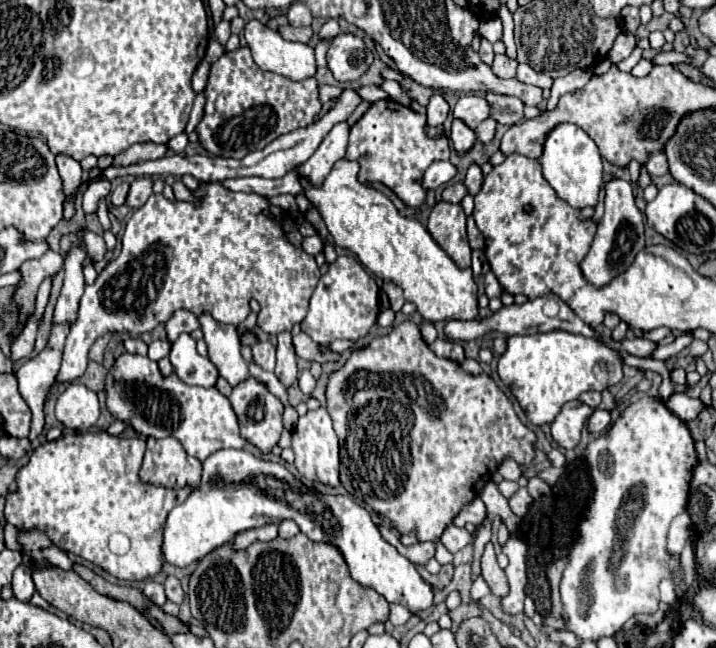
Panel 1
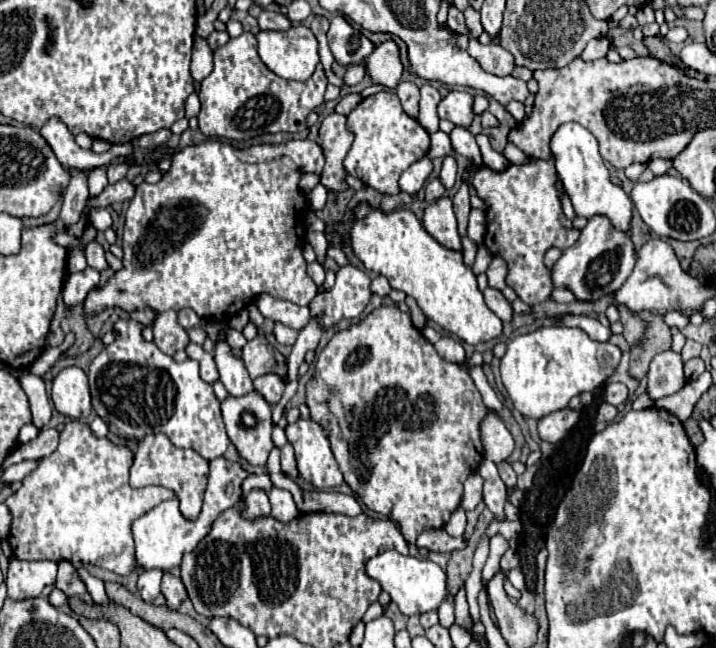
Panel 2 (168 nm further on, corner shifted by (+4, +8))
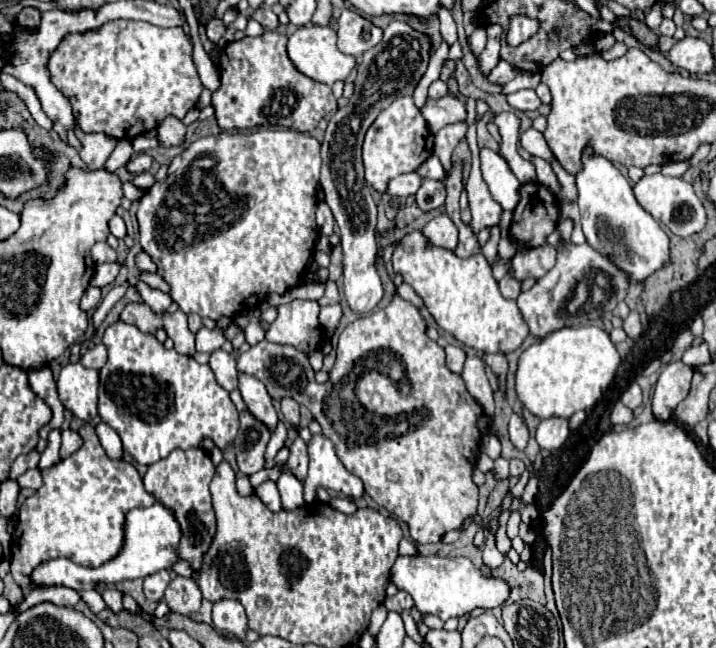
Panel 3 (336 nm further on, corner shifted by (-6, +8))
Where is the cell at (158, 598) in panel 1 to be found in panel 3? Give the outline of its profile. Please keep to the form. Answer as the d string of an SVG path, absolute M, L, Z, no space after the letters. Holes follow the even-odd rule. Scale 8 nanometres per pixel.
M160 570L152 576L146 576L144 578L144 594L148 600L152 602L158 602L162 596L164 596L164 590L170 582L170 572L168 570Z

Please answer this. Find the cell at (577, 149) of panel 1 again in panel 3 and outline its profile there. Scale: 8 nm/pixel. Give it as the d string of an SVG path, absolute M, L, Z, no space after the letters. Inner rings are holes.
M592 146L582 150L582 170L576 174L578 208L582 216L582 230L596 250L612 256L624 268L630 280L644 280L662 264L668 262L668 236L658 222L634 198L630 182L604 156L592 152Z

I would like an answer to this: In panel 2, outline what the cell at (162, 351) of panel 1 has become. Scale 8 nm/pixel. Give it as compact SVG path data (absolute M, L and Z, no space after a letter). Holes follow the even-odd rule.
M174 310L162 312L152 325L152 329L153 341L168 356L174 356L176 350L186 348L186 344L188 344L188 334L176 322L176 312Z

